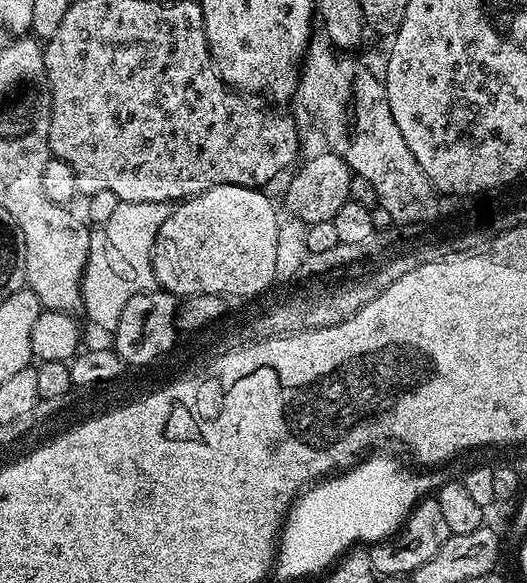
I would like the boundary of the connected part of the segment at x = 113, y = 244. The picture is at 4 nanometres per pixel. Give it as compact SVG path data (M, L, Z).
M136 203L121 205L105 221L91 232L91 249L87 253L87 267L83 271L83 305L82 310L107 333L114 332L117 321L121 317L121 309L125 309L125 301L137 293L150 288L153 283L154 269L151 254L155 252L154 239L167 220L169 207L166 203Z

